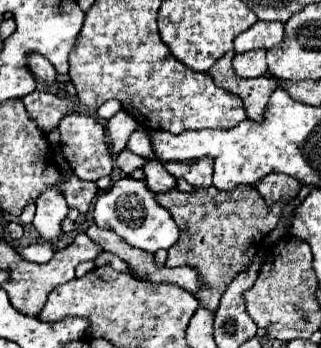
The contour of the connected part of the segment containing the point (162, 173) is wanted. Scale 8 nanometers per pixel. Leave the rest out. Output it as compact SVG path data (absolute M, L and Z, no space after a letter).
M149 160L145 166L143 166L143 172L145 172L145 182L147 186L155 192L155 194L163 194L163 192L169 192L177 186L177 180L163 168L161 162L157 160Z

